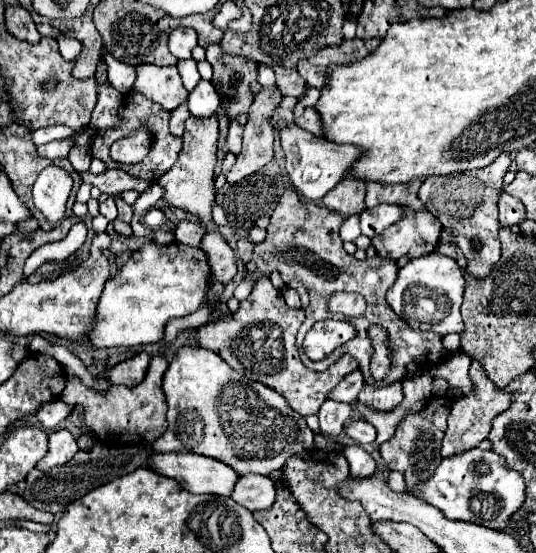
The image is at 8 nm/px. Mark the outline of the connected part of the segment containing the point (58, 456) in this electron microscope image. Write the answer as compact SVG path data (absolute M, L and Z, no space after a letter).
M56 430L48 436L48 440L50 440L48 444L50 448L48 454L36 464L38 470L50 470L54 466L62 466L68 460L72 460L72 456L78 452L76 440L68 430Z

